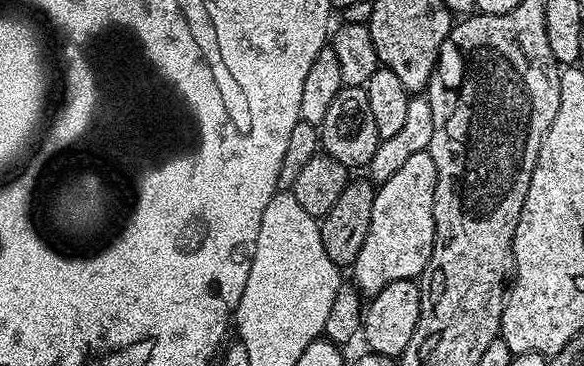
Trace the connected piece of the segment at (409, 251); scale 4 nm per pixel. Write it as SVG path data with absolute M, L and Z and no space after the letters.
M429 151L417 152L404 162L404 166L400 166L400 170L396 170L396 174L392 174L392 178L388 178L388 182L377 185L372 202L372 226L368 226L368 238L364 238L364 247L360 249L360 254L356 254L356 262L352 266L354 280L362 287L366 298L373 298L392 282L421 277L422 271L428 266L434 245L434 195L437 177L438 167L436 162L432 162Z

